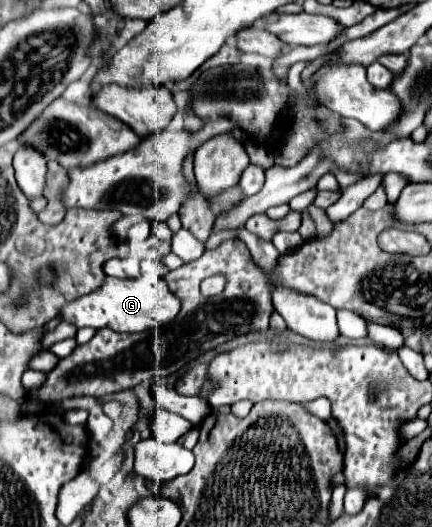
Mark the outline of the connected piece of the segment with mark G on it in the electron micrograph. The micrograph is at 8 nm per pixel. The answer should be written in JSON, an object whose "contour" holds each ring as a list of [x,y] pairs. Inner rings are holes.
{"contour":[[[107,276],[99,290],[85,294],[77,300],[63,304],[61,320],[75,324],[75,328],[111,328],[115,332],[143,332],[147,328],[159,328],[169,324],[181,308],[175,294],[169,292],[163,276],[139,276],[133,280],[121,280]]]}

